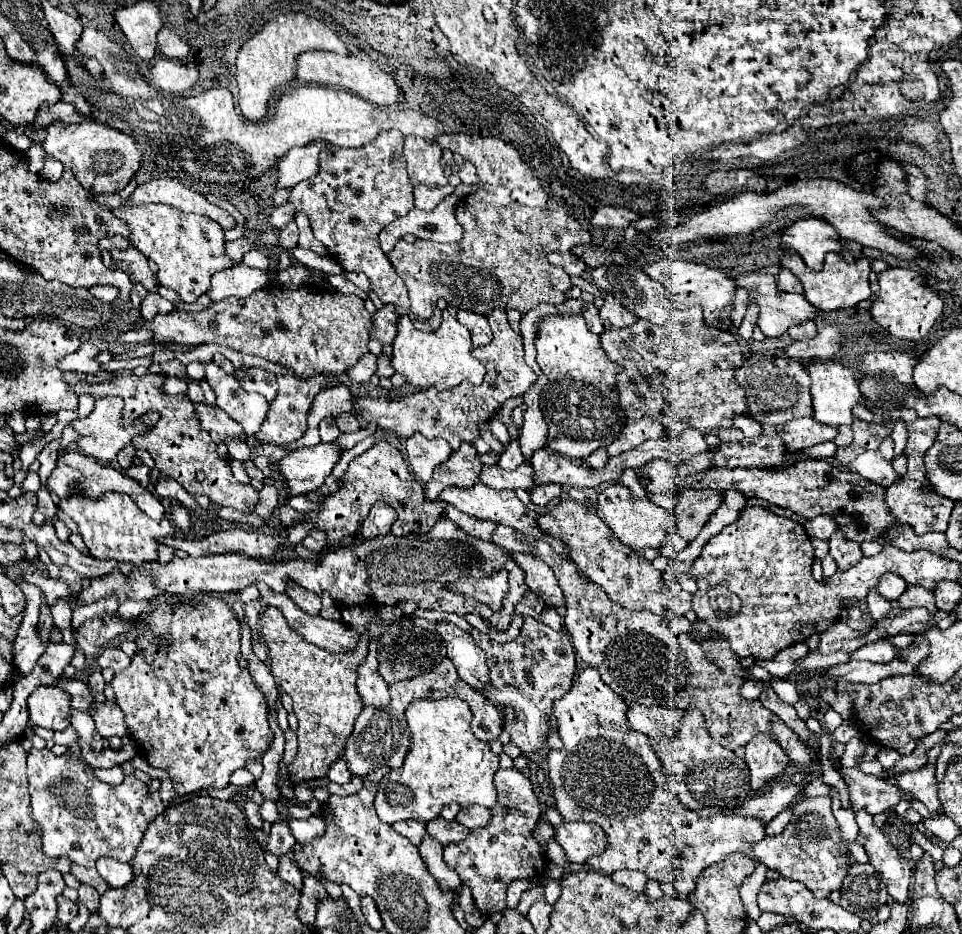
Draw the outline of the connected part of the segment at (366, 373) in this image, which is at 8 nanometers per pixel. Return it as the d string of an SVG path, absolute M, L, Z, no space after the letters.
M369 352L367 356L361 356L359 362L347 370L347 376L355 382L369 382L369 378L375 374L377 366L375 366L375 360L377 356L373 352Z

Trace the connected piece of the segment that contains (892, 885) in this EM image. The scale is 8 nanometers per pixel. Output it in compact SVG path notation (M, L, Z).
M863 808L857 814L857 826L859 834L867 838L865 850L871 858L869 862L883 876L887 890L895 898L895 902L905 904L909 896L907 890L911 880L911 862L899 856L899 852L887 842L883 832L873 824L873 816Z

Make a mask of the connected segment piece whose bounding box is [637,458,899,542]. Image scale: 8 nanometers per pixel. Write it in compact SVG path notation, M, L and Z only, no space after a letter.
M651 460L645 464L639 472L641 484L647 488L649 494L663 492L667 496L675 496L681 488L719 488L719 490L739 490L749 498L763 498L775 506L789 508L797 516L809 520L821 514L829 514L839 524L841 532L855 542L863 540L875 540L879 538L879 532L885 532L891 526L897 526L899 522L889 514L889 508L883 500L885 490L879 484L871 484L869 480L861 478L859 474L847 472L847 470L833 470L831 464L825 464L825 460L797 460L795 464L781 468L781 470L765 470L765 468L709 468L705 472L699 472L695 476L679 478L675 476L675 470L665 460Z

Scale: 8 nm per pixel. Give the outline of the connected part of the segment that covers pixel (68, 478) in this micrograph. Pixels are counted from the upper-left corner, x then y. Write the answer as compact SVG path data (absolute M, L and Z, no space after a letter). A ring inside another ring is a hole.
M63 452L59 454L57 458L57 466L55 470L51 472L51 476L47 478L47 490L51 490L53 494L57 494L59 498L65 498L69 496L71 488L77 488L77 490L83 490L87 496L91 498L99 498L101 494L105 492L123 492L127 496L131 496L135 500L135 504L147 514L151 516L153 520L161 520L165 516L165 506L163 502L157 500L157 496L153 496L149 490L145 490L137 480L133 478L127 478L123 476L121 472L117 472L115 468L111 466L101 466L97 460L91 460L89 456L83 456L83 454L77 454L77 452Z

